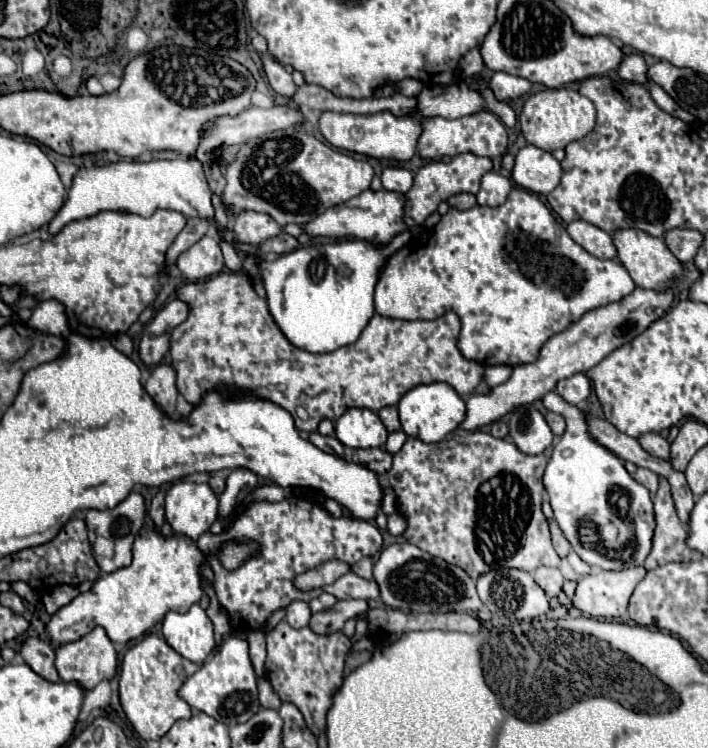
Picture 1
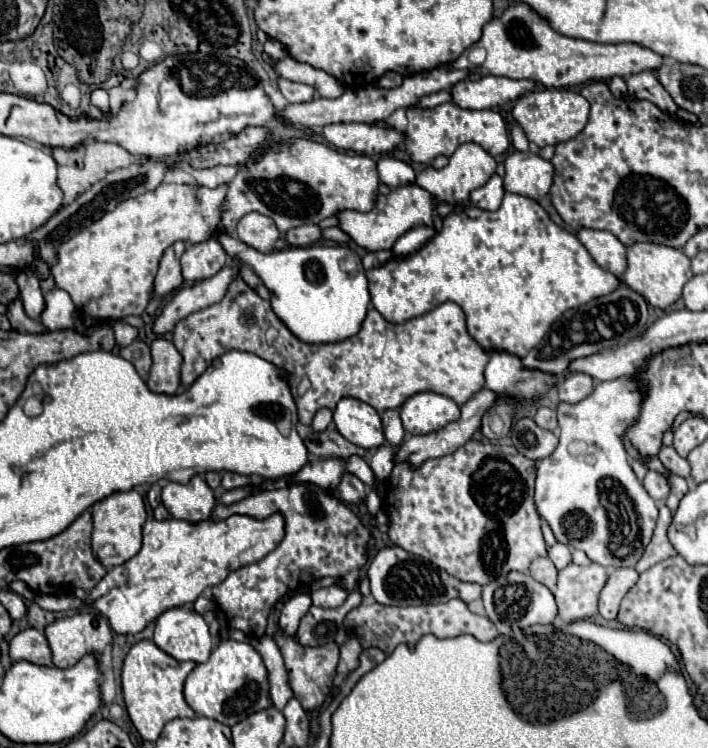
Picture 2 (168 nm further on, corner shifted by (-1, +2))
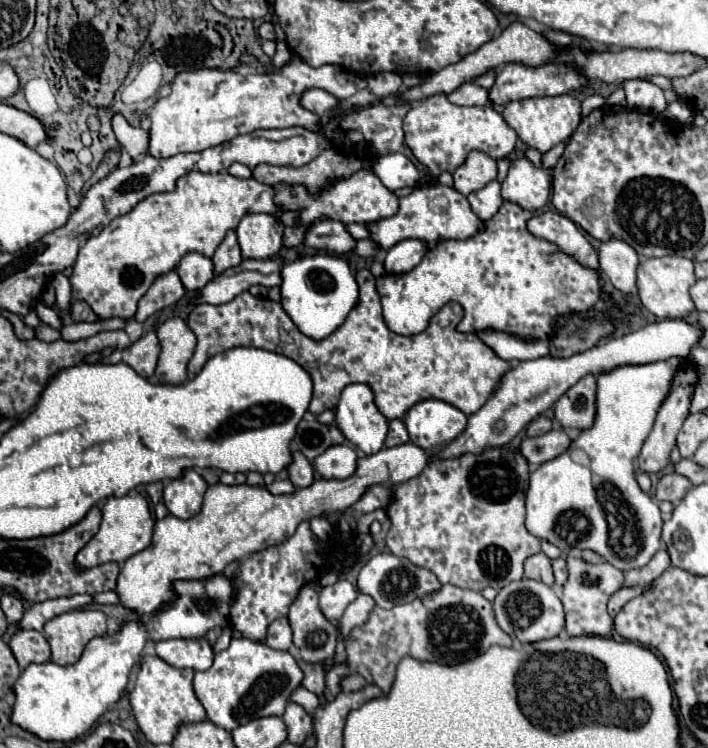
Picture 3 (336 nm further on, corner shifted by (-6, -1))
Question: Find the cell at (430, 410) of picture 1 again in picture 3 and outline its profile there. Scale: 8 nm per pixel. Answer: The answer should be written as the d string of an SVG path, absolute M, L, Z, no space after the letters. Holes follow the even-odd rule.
M438 399L416 403L404 417L410 441L424 451L434 451L454 441L464 431L466 421L468 417L460 409Z

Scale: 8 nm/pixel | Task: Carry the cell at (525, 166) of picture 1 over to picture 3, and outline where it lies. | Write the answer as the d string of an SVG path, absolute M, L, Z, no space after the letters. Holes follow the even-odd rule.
M514 159L502 181L502 199L526 211L538 211L550 199L550 175L534 167L528 159Z

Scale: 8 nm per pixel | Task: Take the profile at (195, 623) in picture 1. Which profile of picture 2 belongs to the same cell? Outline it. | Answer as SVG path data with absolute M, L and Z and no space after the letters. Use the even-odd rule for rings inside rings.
M169 608L157 618L153 642L175 660L207 662L213 650L209 626L193 608Z

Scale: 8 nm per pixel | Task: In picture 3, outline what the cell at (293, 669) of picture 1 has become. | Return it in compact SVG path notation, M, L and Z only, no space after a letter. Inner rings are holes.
M298 661L300 669L304 671L304 681L302 681L302 687L306 687L308 691L316 693L316 695L322 695L324 693L324 677L326 677L326 671L322 669L322 663L316 663L316 665L308 665L304 661Z

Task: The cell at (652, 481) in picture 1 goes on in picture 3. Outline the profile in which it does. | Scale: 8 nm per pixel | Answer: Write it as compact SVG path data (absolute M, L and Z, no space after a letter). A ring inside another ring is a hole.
M666 473L656 485L656 499L664 499L664 501L670 501L672 505L678 505L690 487L692 483L688 477Z

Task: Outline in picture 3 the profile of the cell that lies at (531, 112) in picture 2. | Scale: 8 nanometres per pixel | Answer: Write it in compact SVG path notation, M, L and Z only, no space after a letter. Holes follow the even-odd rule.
M558 95L558 97L532 97L522 101L512 101L502 111L504 121L518 133L518 137L532 149L540 153L550 151L558 143L566 141L576 127L580 125L580 101L572 95Z

